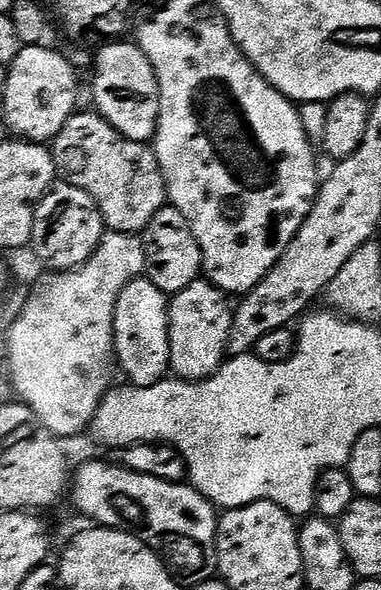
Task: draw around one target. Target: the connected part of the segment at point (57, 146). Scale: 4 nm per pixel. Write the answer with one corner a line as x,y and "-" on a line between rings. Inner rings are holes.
98,112
72,113
50,142
56,174
66,184
81,187
97,203
103,224
112,233
142,234
153,215
168,204
167,184
150,144
121,135

